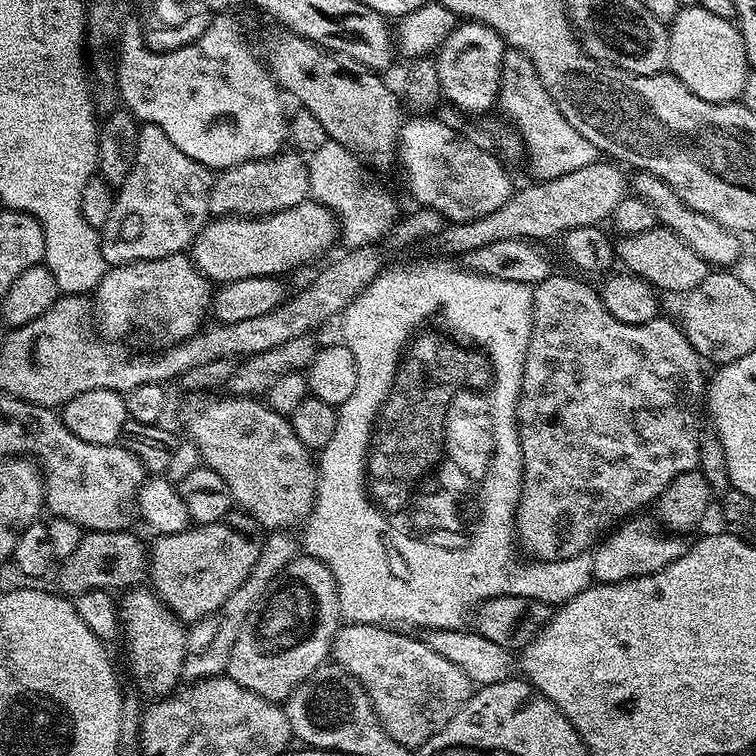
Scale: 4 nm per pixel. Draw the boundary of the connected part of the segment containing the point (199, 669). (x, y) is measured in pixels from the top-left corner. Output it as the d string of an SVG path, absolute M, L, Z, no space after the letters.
M288 530L269 531L263 537L258 562L246 578L246 582L242 582L242 586L238 586L238 590L234 590L234 594L230 594L230 598L226 598L226 602L220 607L219 612L204 616L187 629L183 674L185 681L195 682L211 676L223 676L227 673L230 654L234 650L234 642L238 642L238 634L242 630L246 618L264 599L266 589L275 580L277 574L298 555L298 540L297 537L295 540L292 535L293 533Z

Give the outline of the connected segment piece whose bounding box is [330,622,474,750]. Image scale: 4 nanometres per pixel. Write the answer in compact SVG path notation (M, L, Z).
M348 622L337 630L332 639L330 656L364 687L386 734L390 734L394 742L402 742L402 746L415 750L421 748L434 734L438 734L442 726L446 726L446 722L450 722L450 718L462 710L474 691L474 685L466 678L466 674L462 674L462 670L458 670L458 666L454 666L454 662L442 658L442 654L434 654L434 650L430 650L423 638L416 637L415 640L404 632L407 631L392 626Z

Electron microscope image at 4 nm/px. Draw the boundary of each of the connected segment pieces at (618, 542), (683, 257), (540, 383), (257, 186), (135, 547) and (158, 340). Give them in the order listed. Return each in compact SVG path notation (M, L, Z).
M628 518L623 521L615 530L609 531L595 545L594 551L591 553L594 562L594 570L592 571L593 581L597 584L617 584L623 580L633 580L639 576L649 576L658 570L662 570L666 566L670 566L670 562L674 562L686 551L686 544L683 544L681 537L676 534L669 534L663 527L657 526L651 519L636 520L640 518Z
M659 226L646 230L642 234L620 236L615 241L614 252L619 263L621 260L624 263L621 265L627 271L650 282L653 288L661 293L686 294L694 290L694 286L698 286L698 282L702 282L702 278L706 278L710 271L710 265L702 258L698 258L698 254L694 254L694 250L690 250L690 246L686 246L686 242L678 238L678 234L674 234L669 228Z
M575 275L546 277L532 289L532 337L524 359L524 373L520 397L516 407L516 423L520 430L520 449L524 463L524 481L520 487L520 501L516 503L514 536L519 547L524 548L534 560L565 560L583 556L607 533L615 529L625 518L631 517L639 508L651 505L683 472L694 472L698 468L698 442L702 425L701 407L706 396L706 376L700 369L702 358L690 346L684 337L684 330L679 323L672 324L665 318L657 318L645 324L627 324L618 322L610 310L600 301L599 291L595 287L583 284Z
M281 150L265 160L242 162L215 173L208 203L209 217L222 216L269 216L290 206L298 206L309 199L310 174L308 161L295 150Z
M132 530L126 532L85 531L82 542L78 542L78 546L74 549L74 554L70 554L70 558L59 561L58 571L55 573L56 580L60 583L59 591L69 598L75 598L87 592L93 592L95 588L128 590L133 586L143 585L146 580L150 556L146 551L146 544L143 544L134 533L135 531Z
M184 254L117 264L105 271L94 289L94 324L99 335L109 342L124 342L120 340L126 339L127 336L137 336L144 346L151 346L156 350L172 348L181 344L183 340L189 340L205 327L204 316L206 320L213 295L214 288L208 277L202 275L191 259Z

